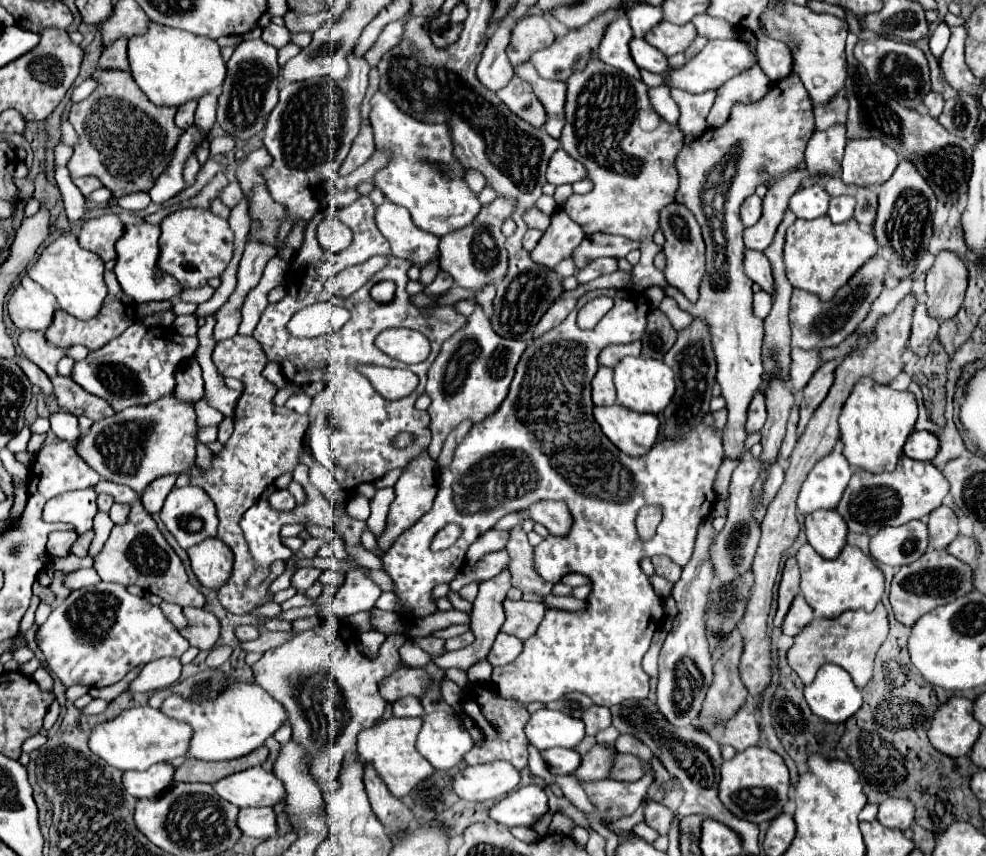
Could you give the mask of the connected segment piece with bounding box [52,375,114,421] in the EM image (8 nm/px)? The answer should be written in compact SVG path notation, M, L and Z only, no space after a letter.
M56 375L52 379L52 385L54 385L54 395L56 395L60 409L70 411L76 417L86 415L92 421L98 421L98 419L114 415L114 409L104 399L90 395L74 381L64 381L62 375Z

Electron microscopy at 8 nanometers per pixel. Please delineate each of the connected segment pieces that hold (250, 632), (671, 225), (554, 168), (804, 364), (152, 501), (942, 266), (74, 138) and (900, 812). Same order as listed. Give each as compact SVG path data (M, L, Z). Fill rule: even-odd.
M240 625L236 629L236 637L240 641L252 641L252 639L258 639L260 637L260 629L254 627L254 625Z
M672 201L660 211L660 229L666 237L664 255L668 263L666 263L664 275L668 283L674 283L674 287L678 287L688 299L698 299L698 287L704 275L704 241L692 211L688 207L682 207L682 203Z
M558 149L548 163L548 183L552 185L562 185L562 183L576 183L580 179L586 177L586 169L582 167L582 163L578 163L576 159L572 159L570 155L566 155L564 149Z
M792 349L790 353L790 379L793 391L802 391L804 385L810 381L814 371L820 367L820 351L804 351Z
M166 475L166 477L152 481L146 487L146 491L142 495L142 505L150 515L156 515L162 509L166 495L174 489L174 481L176 481L176 475Z
M940 251L926 273L928 313L938 319L950 319L958 313L968 287L968 267L952 251Z
M64 120L60 129L63 142L70 147L74 147L78 142L78 136L69 121Z
M886 799L878 809L878 823L890 829L906 831L914 823L914 805L908 799Z

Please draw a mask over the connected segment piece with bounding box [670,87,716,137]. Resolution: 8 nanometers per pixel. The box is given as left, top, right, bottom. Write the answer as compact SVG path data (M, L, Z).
M672 87L670 95L680 107L678 127L684 131L684 135L696 135L696 137L702 135L706 131L706 117L708 117L710 107L714 105L716 91L692 95L692 93L686 93L682 89Z

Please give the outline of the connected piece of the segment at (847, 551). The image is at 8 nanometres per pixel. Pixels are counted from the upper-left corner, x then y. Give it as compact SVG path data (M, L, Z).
M806 543L796 559L802 571L802 595L814 609L816 619L834 619L846 609L866 609L870 613L884 595L884 573L858 547L846 545L838 559L826 561Z

